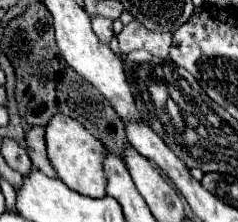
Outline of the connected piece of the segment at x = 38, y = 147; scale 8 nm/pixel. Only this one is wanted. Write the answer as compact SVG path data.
M28 127L26 129L26 135L24 135L24 141L26 141L26 151L28 151L28 157L32 161L32 165L36 169L40 169L42 173L46 173L48 177L56 177L50 161L48 161L48 155L46 155L46 141L44 141L44 127Z

